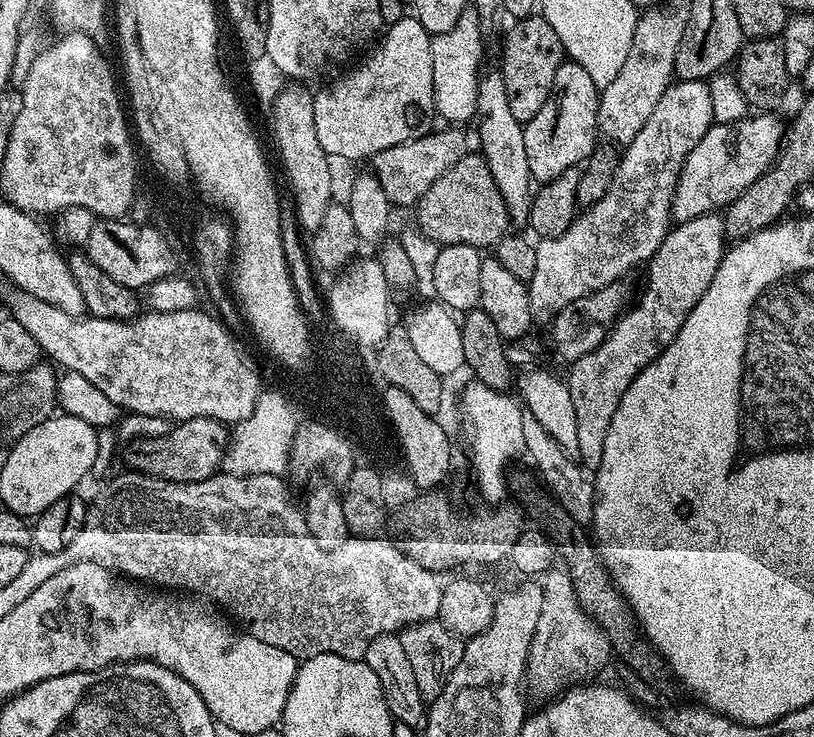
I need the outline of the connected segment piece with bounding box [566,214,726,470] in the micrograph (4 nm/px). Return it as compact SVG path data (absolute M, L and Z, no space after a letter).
M723 215L699 216L669 228L662 246L658 246L646 265L648 281L640 297L637 300L635 297L634 303L612 325L600 345L574 361L573 368L576 369L566 376L566 383L577 419L578 447L581 450L579 463L585 469L599 468L606 430L610 430L610 422L614 418L614 410L618 410L622 394L633 378L651 360L657 360L670 342L674 342L690 310L698 306L702 294L706 294L710 282L714 282L714 274L725 251Z

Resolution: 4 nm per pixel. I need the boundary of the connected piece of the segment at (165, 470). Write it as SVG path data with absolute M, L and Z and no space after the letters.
M199 416L181 420L165 436L132 440L127 445L127 467L170 482L202 482L221 471L229 443L229 429L214 418Z

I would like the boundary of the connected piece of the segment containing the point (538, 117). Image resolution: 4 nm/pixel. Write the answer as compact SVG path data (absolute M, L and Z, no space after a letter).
M565 62L558 66L558 74L554 74L554 86L552 92L548 95L548 100L542 106L542 110L538 110L538 114L534 114L534 118L530 118L530 122L524 125L524 137L526 138L526 159L530 161L530 174L533 181L547 182L558 178L558 174L562 174L562 170L570 170L571 168L583 165L591 156L592 151L598 146L598 102L600 101L600 92L596 84L590 78L590 74L586 74L586 70L582 70L582 66Z

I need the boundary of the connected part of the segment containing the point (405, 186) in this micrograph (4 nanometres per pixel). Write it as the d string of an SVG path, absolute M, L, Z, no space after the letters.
M460 126L449 129L449 132L430 131L398 146L390 146L371 157L370 164L373 164L375 176L380 180L391 205L417 205L426 191L430 190L430 186L434 186L434 182L438 182L438 178L442 178L442 174L446 174L450 166L454 166L454 162L469 155L468 136L463 132L465 129Z

